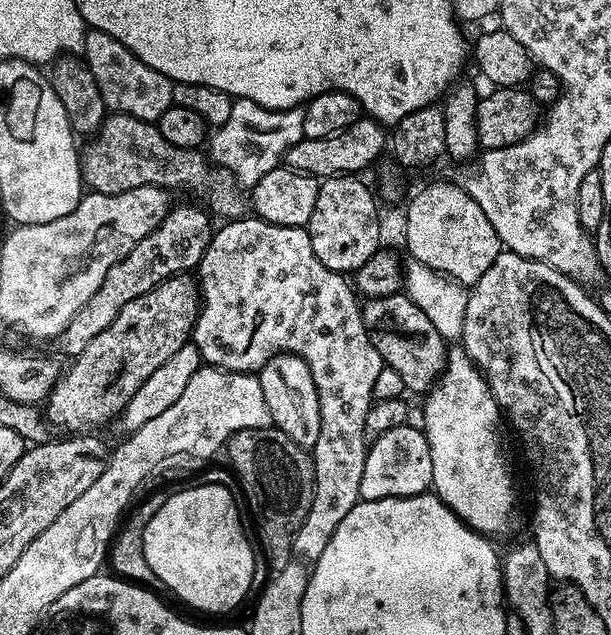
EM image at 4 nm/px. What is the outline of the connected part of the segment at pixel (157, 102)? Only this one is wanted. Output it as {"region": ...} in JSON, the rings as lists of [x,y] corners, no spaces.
{"region":[[[87,30],[84,62],[88,69],[92,69],[92,77],[96,77],[96,85],[100,85],[100,97],[104,97],[111,112],[157,124],[159,117],[168,108],[175,106],[174,83],[169,77],[152,69],[152,65],[144,65],[144,61],[140,61],[136,53],[129,51],[108,33]]]}

